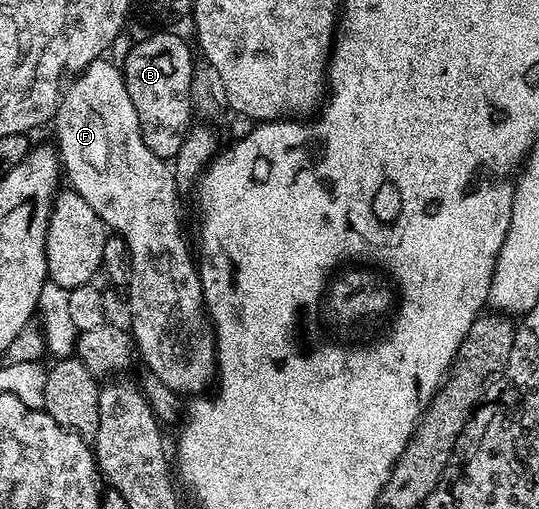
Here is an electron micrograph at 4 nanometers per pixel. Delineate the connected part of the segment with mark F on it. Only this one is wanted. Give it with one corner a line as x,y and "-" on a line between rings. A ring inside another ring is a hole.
102,57
91,61
76,76
77,79
73,84
64,88
61,104
57,106
55,116
55,124
57,123
57,139
59,144
59,158
64,174
67,176
67,183
72,190
79,193
82,204
86,208
89,207
94,216
105,224
110,232
121,235
125,238
125,244
129,250
129,264
131,265
131,273
129,274
129,286
127,294
129,294
129,323
131,334
135,344
136,354
145,361
148,372
155,377
159,377
159,381
163,381
163,385
167,385
173,391
184,393
184,391
193,391
189,393
201,393
205,386
214,382
217,374
217,349
215,346
215,336
211,326
211,320
205,310
205,298
201,292
201,276
197,273
197,263
195,262
194,252
191,250
191,243
181,236
181,215
177,212
177,190
179,184
174,171
166,160
155,157
155,153
151,153
151,149
147,149
147,145
143,141
143,133
139,129
139,113
135,113
135,105
131,105
131,93
127,93
127,85
125,77
120,66
117,67
113,63
108,63
108,58

